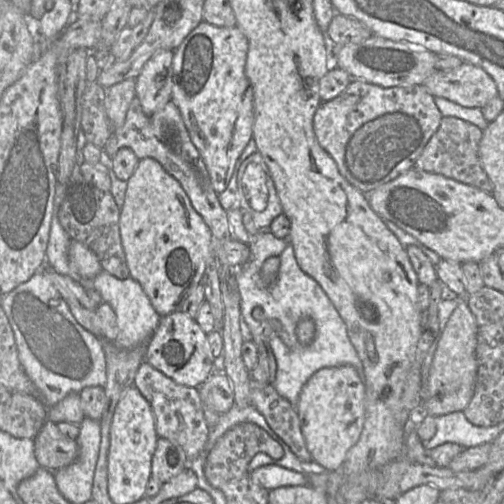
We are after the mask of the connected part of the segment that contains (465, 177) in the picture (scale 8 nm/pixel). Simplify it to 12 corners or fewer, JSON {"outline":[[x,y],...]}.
{"outline":[[442,117],[414,167],[492,193],[483,130]]}

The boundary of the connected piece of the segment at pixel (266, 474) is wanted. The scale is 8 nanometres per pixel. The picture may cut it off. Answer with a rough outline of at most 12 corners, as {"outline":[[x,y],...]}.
{"outline":[[275,464],[250,473],[268,491],[308,485],[306,475]]}

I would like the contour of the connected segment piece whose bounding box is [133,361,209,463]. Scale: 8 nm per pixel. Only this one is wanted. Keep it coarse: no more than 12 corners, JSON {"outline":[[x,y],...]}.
{"outline":[[146,361],[133,386],[150,403],[158,437],[188,463],[209,427],[199,389]]}

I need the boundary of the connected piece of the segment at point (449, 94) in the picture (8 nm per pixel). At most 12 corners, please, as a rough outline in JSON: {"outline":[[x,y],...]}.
{"outline":[[467,62],[435,70],[422,85],[434,97],[483,108],[493,78]]}

